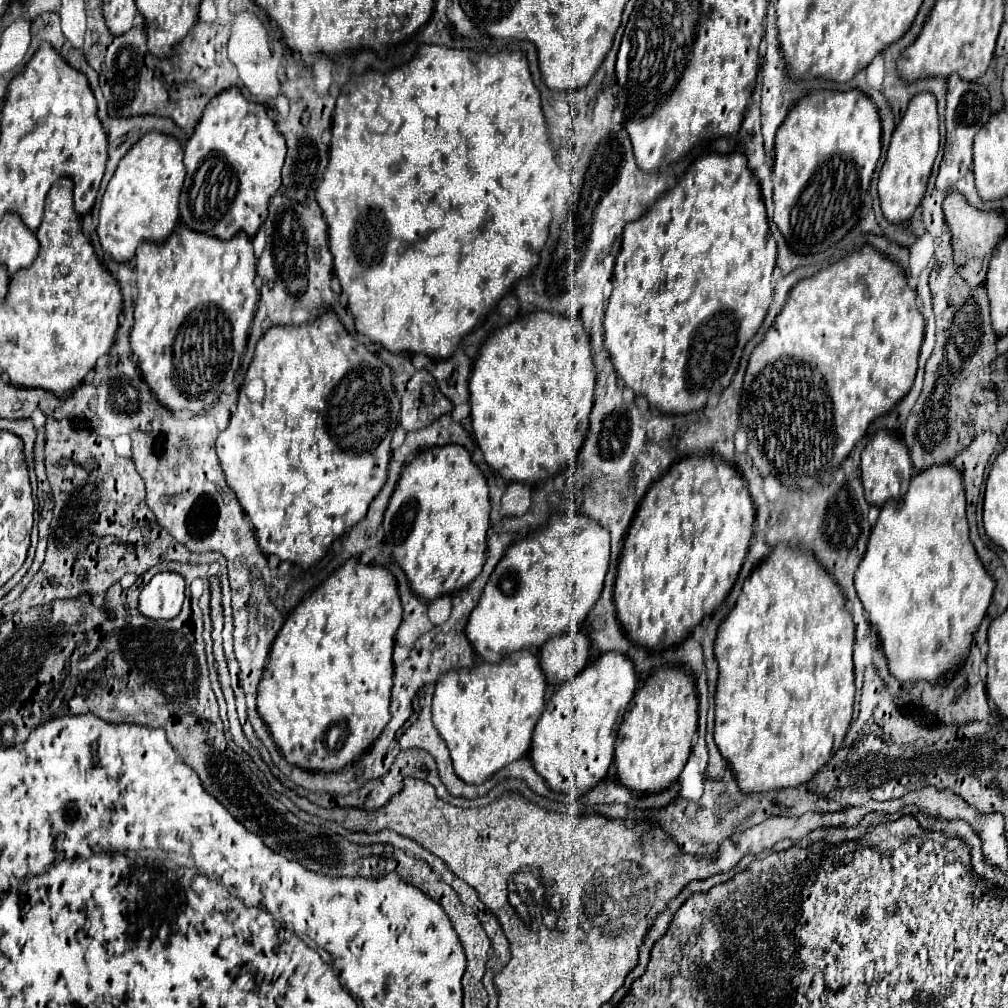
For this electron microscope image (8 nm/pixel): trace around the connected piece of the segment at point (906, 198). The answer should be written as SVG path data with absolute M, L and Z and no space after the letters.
M918 93L908 103L904 117L900 119L900 123L896 125L896 129L892 133L886 161L880 171L880 181L878 181L880 207L882 207L884 217L890 223L908 221L912 217L914 209L920 205L934 159L938 155L938 147L940 147L940 135L938 135L936 97L932 93Z

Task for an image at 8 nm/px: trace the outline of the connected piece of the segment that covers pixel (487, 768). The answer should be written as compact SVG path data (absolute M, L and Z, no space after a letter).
M528 649L516 651L510 657L502 659L500 663L484 661L476 663L472 669L456 669L442 673L434 691L432 723L450 749L456 775L460 775L460 779L464 779L466 783L480 785L498 769L526 755L530 749L534 725L544 709L544 695L546 695L546 679L540 661L536 653Z

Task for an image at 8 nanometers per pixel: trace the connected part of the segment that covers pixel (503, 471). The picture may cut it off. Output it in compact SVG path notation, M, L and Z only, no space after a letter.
M530 313L496 329L484 341L468 383L472 433L486 463L508 481L534 483L572 461L588 431L594 369L590 333L580 319Z

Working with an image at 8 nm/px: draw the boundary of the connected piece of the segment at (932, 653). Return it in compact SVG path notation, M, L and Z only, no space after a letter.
M946 463L930 467L912 477L908 493L900 501L888 501L872 529L868 549L856 571L856 593L878 629L880 645L888 659L890 673L900 681L926 679L934 683L938 677L960 667L968 655L972 631L978 629L992 599L994 581L984 571L974 545L968 537L966 499L962 473Z

